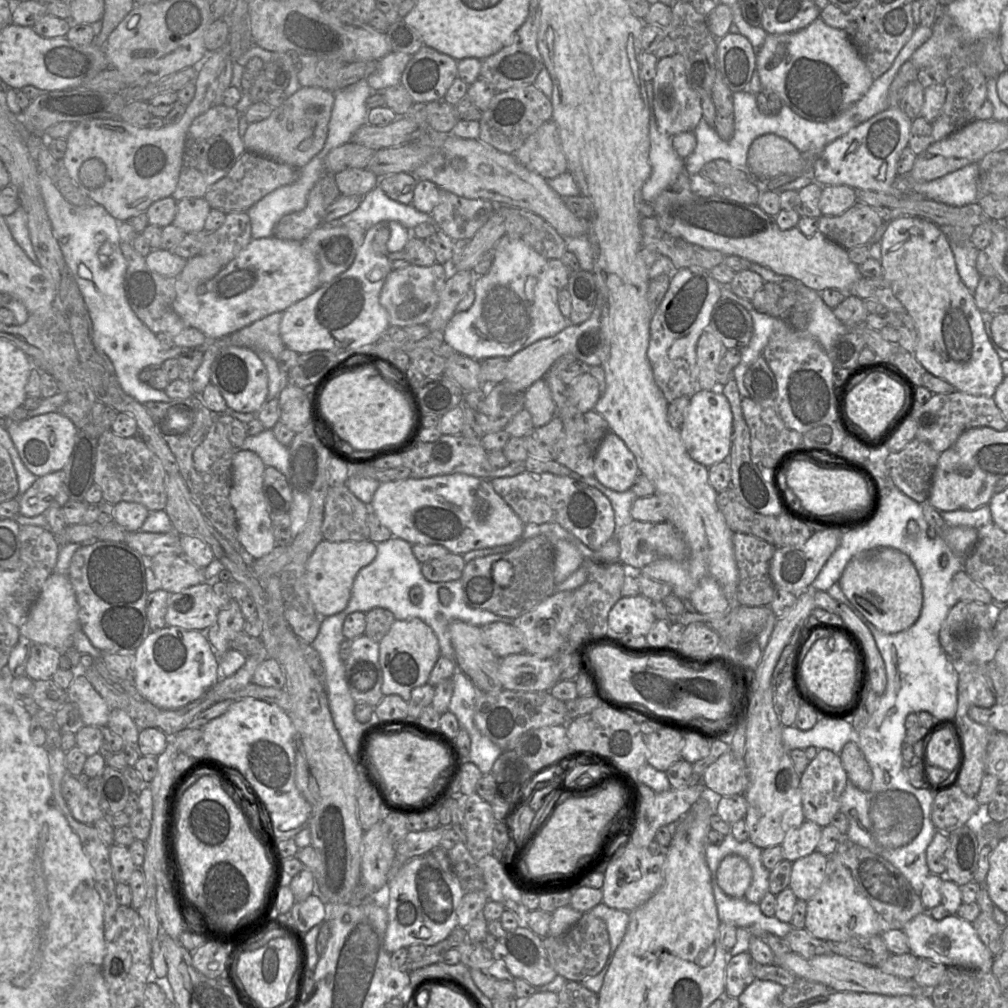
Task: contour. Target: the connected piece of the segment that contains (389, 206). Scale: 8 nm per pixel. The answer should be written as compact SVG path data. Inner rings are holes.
M379 187L367 193L353 212L326 223L329 226L362 227L370 229L382 221L396 221L412 230L421 223L433 223L430 214L418 211L412 204L402 204L390 199Z

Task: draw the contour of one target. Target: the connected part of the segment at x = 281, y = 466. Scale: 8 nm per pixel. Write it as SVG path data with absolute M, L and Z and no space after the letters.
M265 429L255 436L247 435L240 449L255 452L266 467L274 467L290 483L289 448L275 438L271 429Z

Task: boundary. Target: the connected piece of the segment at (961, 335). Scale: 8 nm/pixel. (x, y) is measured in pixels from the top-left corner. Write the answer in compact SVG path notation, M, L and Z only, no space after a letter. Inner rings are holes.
M899 217L887 223L881 238L881 254L883 278L915 322L918 342L914 356L917 361L929 373L951 384L956 391L973 396L993 397L1004 379L1001 359L986 334L985 314L979 310L973 294L960 278L946 235L935 223L927 219Z

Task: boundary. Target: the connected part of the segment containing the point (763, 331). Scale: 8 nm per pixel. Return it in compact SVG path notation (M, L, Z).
M721 285L721 298L731 299L741 304L752 316L754 334L747 347L741 350L741 361L733 368L733 378L742 398L748 398L749 393L744 385L744 375L750 364L761 354L769 343L771 336L780 329L790 329L785 319L772 317L758 312L752 302L737 296L729 285Z

